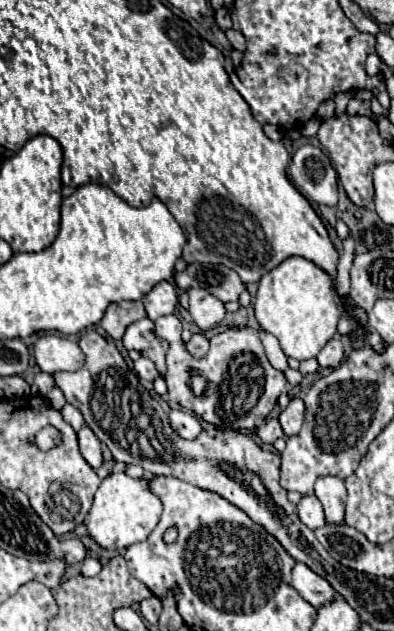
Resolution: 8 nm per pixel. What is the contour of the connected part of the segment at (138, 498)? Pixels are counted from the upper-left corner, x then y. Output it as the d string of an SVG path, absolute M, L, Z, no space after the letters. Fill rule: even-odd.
M111 473L105 477L95 493L93 507L85 517L85 525L89 535L103 547L103 549L117 549L123 551L133 543L145 541L149 533L159 523L163 505L161 499L151 491L149 479L133 479L125 473Z

